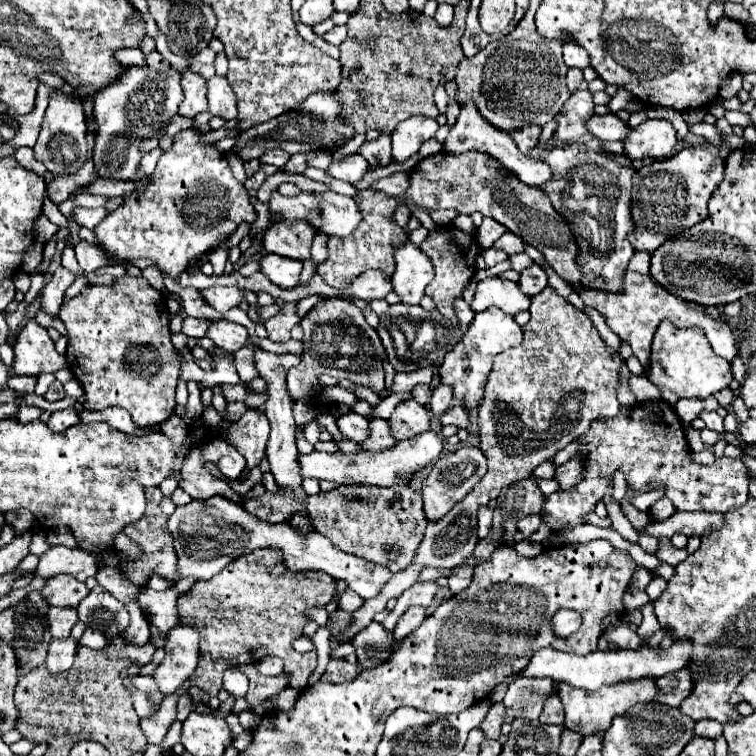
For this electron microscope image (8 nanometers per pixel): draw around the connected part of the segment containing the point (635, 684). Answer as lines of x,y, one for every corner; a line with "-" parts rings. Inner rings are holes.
624,681
624,685
606,685
604,689
598,691
586,691
586,689
576,689
572,685
556,685
556,693
564,705
564,725
580,735
592,735
598,731
608,729
610,721
616,715
622,715
630,711
636,703
648,703
658,695
658,689
654,681

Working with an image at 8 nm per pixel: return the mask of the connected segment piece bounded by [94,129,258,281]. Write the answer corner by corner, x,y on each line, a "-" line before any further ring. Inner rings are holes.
186,129
174,137
172,147
164,151
164,155
160,157
154,173
150,175
150,183
140,191
128,193
124,197
124,203
116,211
108,213
104,221
94,229
94,233
108,255
124,261
144,257
156,259
158,267
176,281
178,275
188,267
190,259
208,253
210,249
226,241
236,231
238,225
252,223
256,217
258,215
252,203
248,201
248,191
244,183
238,183
234,179
226,155
220,153
214,145
202,141
198,131

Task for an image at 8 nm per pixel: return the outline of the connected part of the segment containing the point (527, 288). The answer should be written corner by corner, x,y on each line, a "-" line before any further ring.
532,263
528,269
520,271
518,281
520,281
520,289
524,289
524,293
528,293
528,295
536,295
548,285
548,277
546,277
544,269
536,263

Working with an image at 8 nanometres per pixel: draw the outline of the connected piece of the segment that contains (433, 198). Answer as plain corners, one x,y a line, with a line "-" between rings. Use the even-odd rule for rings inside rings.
440,151
438,155
422,159
410,173
410,187
404,193
404,199
428,211
456,209
466,215
480,211
484,217
496,219
500,225
508,227
508,231
522,237
524,243
536,247
544,255
548,265
564,281
568,281
574,287
580,285
582,275
580,275
580,267
576,265
578,247
570,227
554,211
548,197
544,197
540,189
524,185
520,179
504,171
504,167
492,157
488,157
486,153
470,151
462,155
452,155

